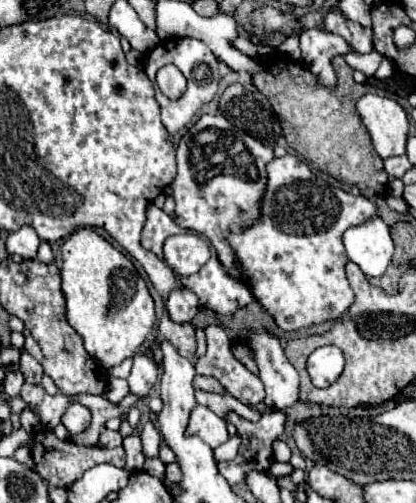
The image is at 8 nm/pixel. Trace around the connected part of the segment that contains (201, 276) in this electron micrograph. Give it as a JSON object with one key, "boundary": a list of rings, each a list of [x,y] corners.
{"boundary":[[[212,253],[212,259],[202,265],[198,273],[178,277],[178,283],[194,291],[200,299],[200,305],[222,315],[234,313],[238,307],[254,301],[252,291],[246,285],[234,281],[234,277],[230,277],[226,269],[222,269],[216,253]]]}

